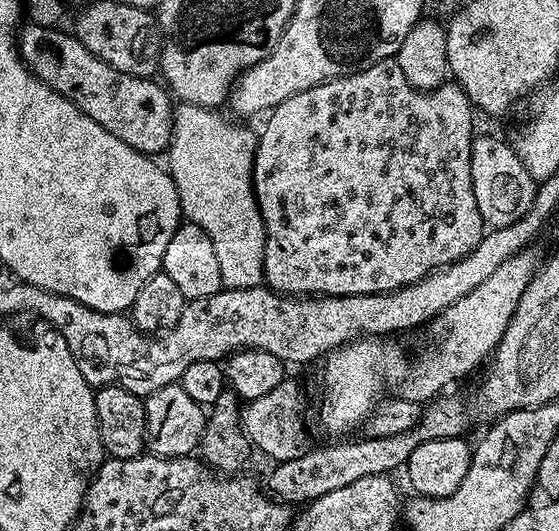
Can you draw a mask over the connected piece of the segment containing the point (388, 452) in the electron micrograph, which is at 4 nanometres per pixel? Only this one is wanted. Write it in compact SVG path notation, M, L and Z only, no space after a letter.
M447 396L429 403L421 411L420 421L408 432L390 434L390 438L359 438L353 444L332 442L329 448L316 448L313 452L304 450L298 458L279 461L273 467L276 469L268 476L267 491L282 504L307 506L322 498L322 494L330 494L333 490L342 490L342 486L350 486L350 482L358 482L358 478L386 476L395 473L395 468L403 469L410 454L414 454L414 450L422 442L463 437L464 431L471 426L472 412L468 409L467 402L456 396Z

